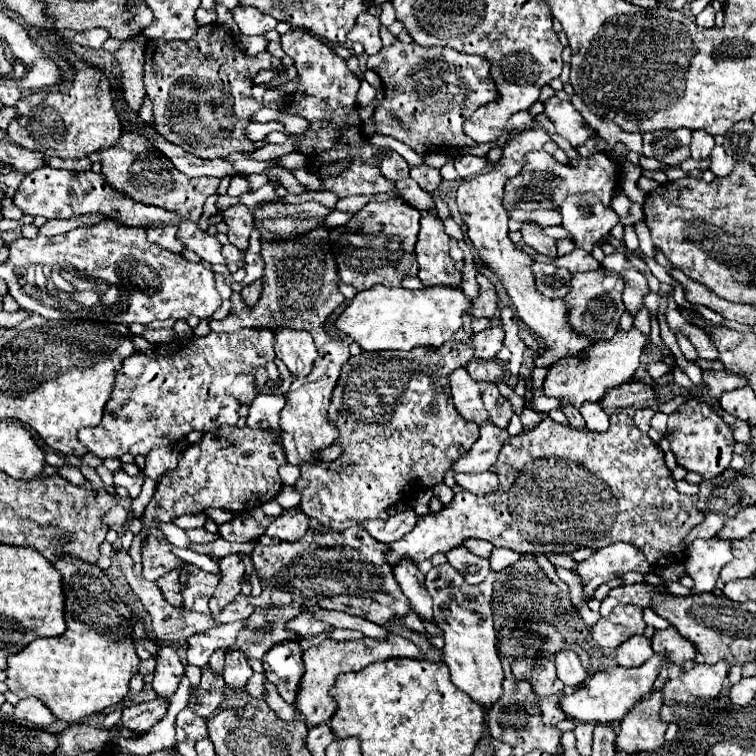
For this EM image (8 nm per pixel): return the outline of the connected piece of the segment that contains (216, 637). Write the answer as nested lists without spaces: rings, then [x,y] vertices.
[[[230,623],[230,625],[220,625],[220,627],[212,627],[204,633],[196,633],[192,637],[186,639],[186,647],[188,647],[188,663],[190,665],[198,665],[204,667],[210,659],[210,655],[218,649],[218,647],[226,647],[230,645],[236,635],[242,631],[244,623]]]

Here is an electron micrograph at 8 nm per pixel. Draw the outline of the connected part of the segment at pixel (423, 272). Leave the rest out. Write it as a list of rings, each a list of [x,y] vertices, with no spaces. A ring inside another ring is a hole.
[[[424,215],[420,225],[422,227],[416,243],[416,255],[420,263],[418,279],[424,287],[444,285],[460,289],[464,283],[464,275],[454,267],[454,261],[448,255],[450,237],[444,233],[440,217]]]

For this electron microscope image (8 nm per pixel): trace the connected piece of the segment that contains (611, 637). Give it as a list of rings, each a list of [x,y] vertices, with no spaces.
[[[618,605],[608,617],[602,617],[592,627],[592,639],[598,647],[618,647],[624,639],[644,633],[642,607],[638,605]]]

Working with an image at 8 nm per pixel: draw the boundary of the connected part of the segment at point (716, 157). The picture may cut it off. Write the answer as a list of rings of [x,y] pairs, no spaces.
[[[715,145],[710,154],[711,165],[709,169],[716,177],[725,177],[731,173],[735,161],[726,154],[722,145]]]

